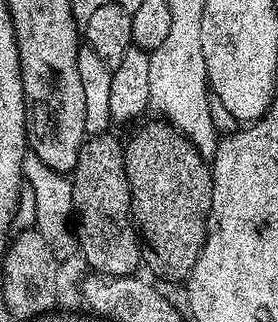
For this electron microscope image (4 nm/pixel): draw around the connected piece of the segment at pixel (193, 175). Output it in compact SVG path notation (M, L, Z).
M157 120L149 126L138 131L132 139L127 139L124 148L124 159L126 160L126 176L130 180L130 196L132 197L132 220L136 223L136 232L140 235L140 244L142 247L142 262L145 267L149 266L156 274L161 274L164 278L187 279L188 273L194 268L198 256L204 247L204 241L208 235L208 217L212 207L212 173L205 155L201 154L196 146L191 142L187 135L181 133L167 120Z

